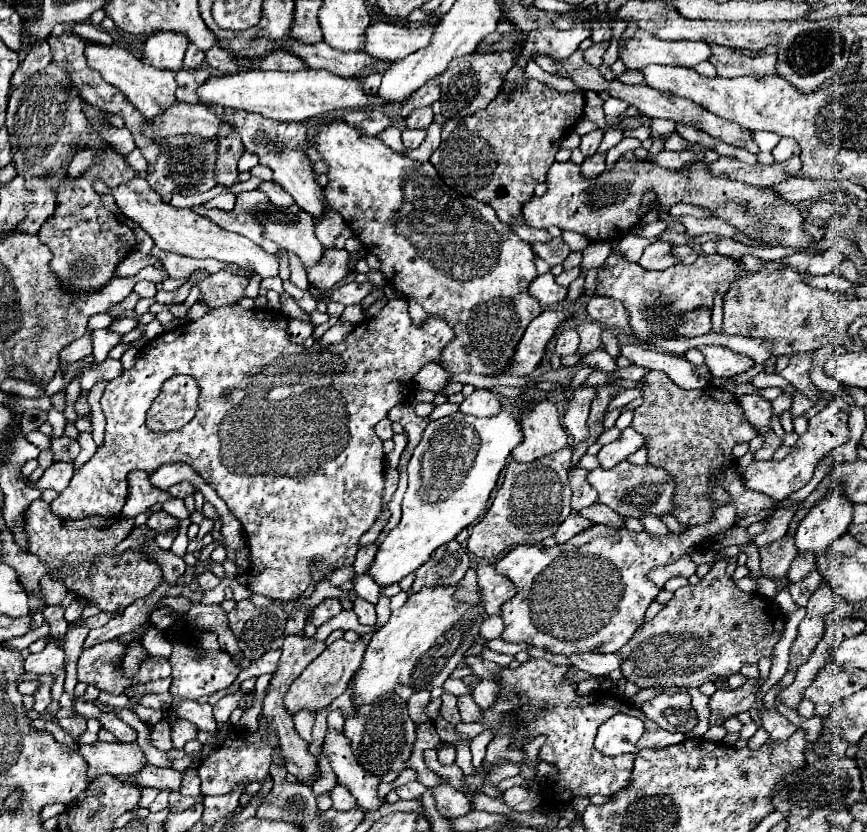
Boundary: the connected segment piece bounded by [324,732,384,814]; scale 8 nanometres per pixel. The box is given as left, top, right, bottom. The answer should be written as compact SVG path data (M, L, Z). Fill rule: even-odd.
M328 732L324 738L324 752L330 756L330 764L338 776L338 784L350 790L350 794L356 798L358 808L364 814L376 812L384 804L384 800L378 796L380 778L360 768L358 760L350 750L348 738L344 734Z

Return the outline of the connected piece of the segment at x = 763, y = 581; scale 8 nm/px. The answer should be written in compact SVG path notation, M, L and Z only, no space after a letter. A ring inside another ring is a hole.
M750 572L748 576L756 580L756 584L758 584L758 592L760 592L760 594L764 594L764 596L768 596L768 598L774 598L774 596L778 594L778 590L776 590L776 584L774 584L772 580L768 580L768 578L762 578L762 576L754 576L752 572Z

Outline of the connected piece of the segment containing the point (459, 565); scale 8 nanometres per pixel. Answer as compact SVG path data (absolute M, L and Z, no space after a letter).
M452 540L452 544L444 544L444 548L438 548L430 556L430 560L416 570L412 590L418 592L424 586L456 586L468 566L470 558L466 548Z

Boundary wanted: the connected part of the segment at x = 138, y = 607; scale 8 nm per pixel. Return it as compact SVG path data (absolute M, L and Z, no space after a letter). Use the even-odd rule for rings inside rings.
M162 582L160 588L154 592L154 594L148 594L144 596L142 600L136 600L134 604L126 606L126 610L122 612L122 616L116 616L114 620L110 620L106 626L100 626L100 628L94 628L90 630L88 638L84 640L84 648L90 648L98 642L104 642L104 640L112 640L120 634L126 634L126 632L134 632L136 628L140 628L142 624L146 624L146 620L150 618L150 612L158 608L160 600L166 598L166 592L170 588L174 588L176 584L170 584L170 582Z

